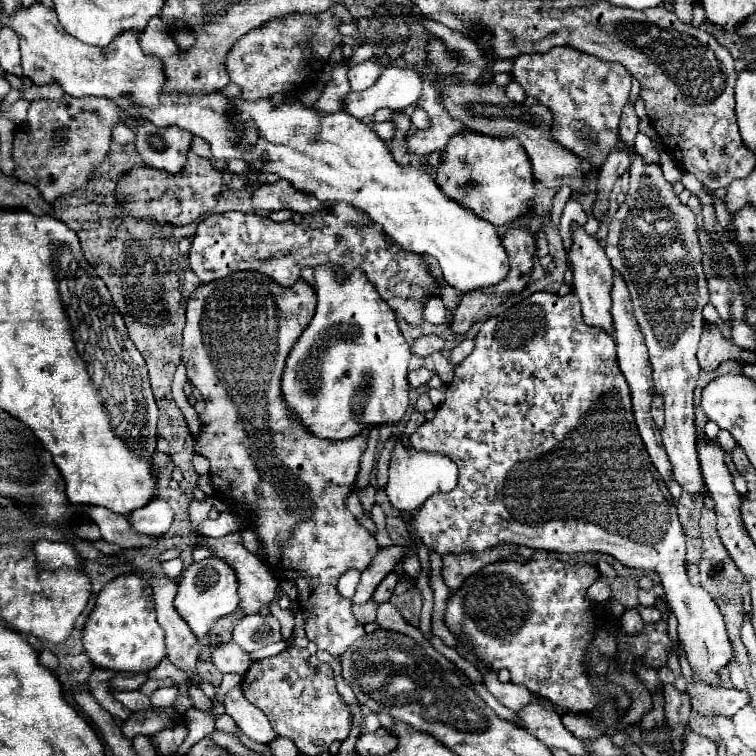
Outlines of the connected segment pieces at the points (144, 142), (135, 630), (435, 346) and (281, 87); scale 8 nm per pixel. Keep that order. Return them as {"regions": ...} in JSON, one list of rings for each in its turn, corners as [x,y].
{"regions":[[[[140,122],[136,126],[136,148],[140,158],[152,168],[160,168],[172,174],[184,168],[192,134],[188,130],[180,130],[176,126],[158,128],[152,122]]],[[[122,574],[98,594],[96,606],[86,620],[82,644],[96,668],[114,672],[150,672],[166,656],[164,630],[156,622],[152,590],[136,574]]],[[[420,336],[420,338],[414,342],[412,350],[414,350],[416,356],[426,358],[426,356],[430,356],[432,352],[442,350],[444,344],[446,344],[446,342],[444,342],[440,336]]],[[[344,4],[320,14],[292,14],[284,20],[268,22],[268,26],[256,28],[242,36],[232,50],[228,52],[226,70],[230,82],[242,86],[242,98],[248,102],[260,98],[272,98],[278,92],[290,92],[298,86],[310,84],[322,66],[328,62],[328,56],[336,46],[340,46],[338,26],[352,22],[354,18]]]]}

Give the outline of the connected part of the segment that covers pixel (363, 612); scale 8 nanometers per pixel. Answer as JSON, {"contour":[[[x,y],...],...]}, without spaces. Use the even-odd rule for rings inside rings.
{"contour":[[[368,600],[364,606],[352,606],[352,612],[362,624],[366,624],[366,622],[374,622],[376,620],[376,606],[378,604],[374,600]]]}

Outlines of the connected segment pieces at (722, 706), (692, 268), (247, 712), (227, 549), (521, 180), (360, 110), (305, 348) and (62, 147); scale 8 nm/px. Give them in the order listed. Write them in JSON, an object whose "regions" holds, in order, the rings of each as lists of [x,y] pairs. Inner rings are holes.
{"regions":[[[[692,682],[686,688],[690,706],[700,716],[726,716],[732,718],[740,708],[750,704],[750,694],[736,688],[712,688],[702,682]]],[[[632,152],[630,188],[624,204],[612,216],[606,238],[606,256],[624,278],[634,304],[634,316],[646,338],[654,390],[664,398],[666,424],[662,444],[674,468],[674,480],[694,496],[706,496],[696,452],[696,426],[692,394],[700,372],[696,350],[704,328],[702,308],[708,304],[708,286],[702,270],[694,212],[680,202],[664,180],[658,164],[644,164]]],[[[232,688],[224,700],[224,708],[226,714],[234,718],[234,722],[238,724],[238,728],[252,740],[260,742],[260,744],[270,744],[272,740],[278,738],[278,734],[272,730],[266,714],[262,710],[258,710],[256,706],[252,706],[246,698],[244,692],[238,688]]],[[[232,532],[232,534],[226,534],[222,538],[206,538],[206,542],[200,542],[200,544],[202,546],[208,546],[214,556],[226,560],[236,570],[236,576],[238,576],[238,594],[240,594],[240,608],[246,614],[256,614],[260,608],[270,606],[274,602],[276,592],[278,592],[278,578],[274,576],[272,568],[264,564],[264,560],[256,558],[254,554],[250,554],[242,546],[240,532]]],[[[472,130],[456,134],[442,150],[436,182],[450,200],[494,226],[510,224],[528,214],[536,198],[532,164],[520,142],[516,138],[490,138]]],[[[386,68],[368,90],[348,92],[348,96],[342,100],[342,104],[344,104],[344,110],[348,114],[352,114],[354,118],[366,120],[380,108],[404,110],[408,104],[414,104],[418,100],[420,90],[422,90],[422,74],[418,70],[414,70],[414,68]]],[[[326,266],[314,268],[314,272],[318,306],[312,322],[288,354],[280,382],[284,400],[288,402],[288,406],[292,406],[292,412],[298,416],[302,426],[308,426],[312,434],[324,440],[348,440],[366,428],[398,422],[406,414],[410,404],[410,386],[406,380],[410,346],[396,324],[392,308],[380,298],[372,282],[368,282],[368,278],[360,270],[346,268],[346,276],[340,282],[336,282],[336,276]],[[312,376],[318,376],[316,386],[312,386]],[[358,396],[362,396],[360,404],[356,404]]],[[[72,98],[60,100],[36,100],[30,104],[26,122],[14,132],[14,176],[22,182],[34,184],[46,202],[54,202],[58,196],[84,188],[88,176],[100,166],[110,150],[112,128],[118,124],[136,124],[138,120],[126,116],[108,98]]]]}

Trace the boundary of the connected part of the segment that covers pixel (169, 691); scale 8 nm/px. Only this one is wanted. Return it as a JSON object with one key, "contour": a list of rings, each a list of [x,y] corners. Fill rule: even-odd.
{"contour":[[[161,687],[150,696],[150,702],[153,707],[167,708],[172,707],[178,695],[176,687]]]}

